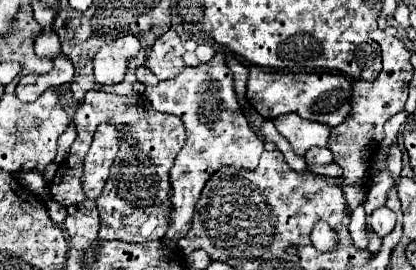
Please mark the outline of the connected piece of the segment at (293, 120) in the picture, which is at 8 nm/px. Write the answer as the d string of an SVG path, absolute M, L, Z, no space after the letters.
M280 115L272 123L290 141L292 149L300 157L310 147L326 147L328 145L328 125L306 121L298 115Z

